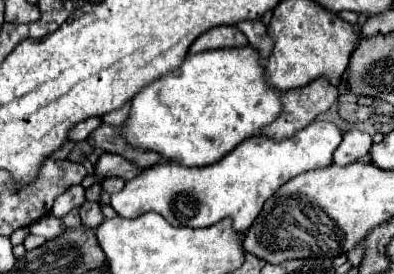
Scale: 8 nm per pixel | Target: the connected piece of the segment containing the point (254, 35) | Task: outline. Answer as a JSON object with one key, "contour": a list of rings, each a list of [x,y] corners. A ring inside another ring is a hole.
{"contour":[[[258,19],[258,21],[240,21],[238,29],[248,37],[250,45],[260,51],[260,57],[266,61],[266,57],[272,53],[272,37],[268,35],[268,27]]]}

